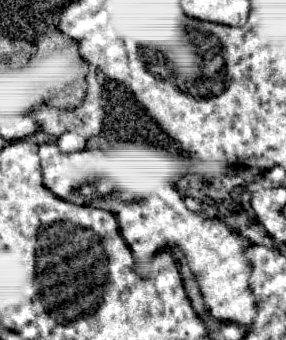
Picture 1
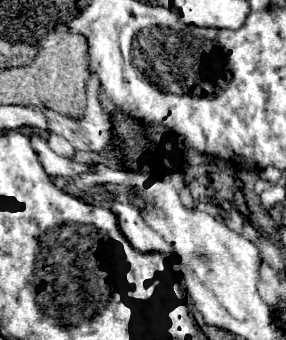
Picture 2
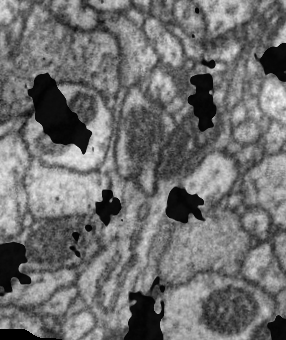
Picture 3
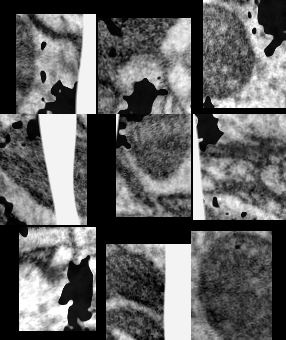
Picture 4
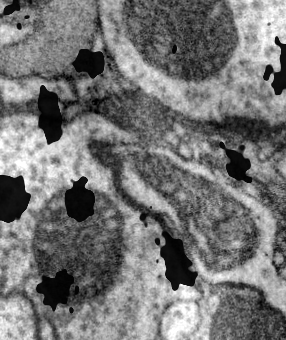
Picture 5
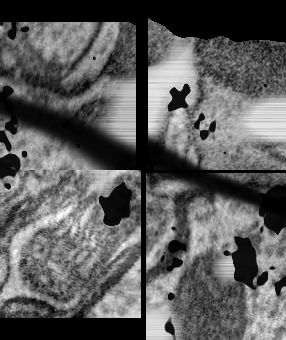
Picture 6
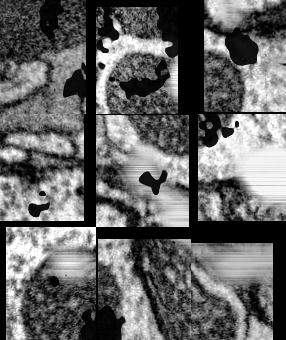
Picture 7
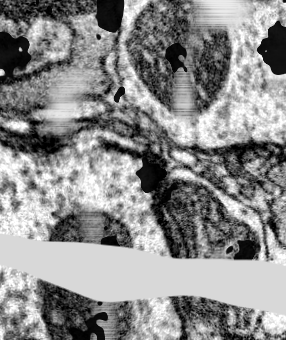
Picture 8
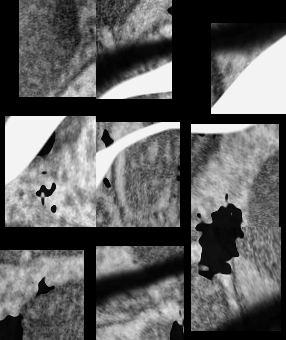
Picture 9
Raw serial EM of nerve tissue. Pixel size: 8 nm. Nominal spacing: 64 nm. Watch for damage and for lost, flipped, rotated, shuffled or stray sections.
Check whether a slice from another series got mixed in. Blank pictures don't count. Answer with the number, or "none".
3

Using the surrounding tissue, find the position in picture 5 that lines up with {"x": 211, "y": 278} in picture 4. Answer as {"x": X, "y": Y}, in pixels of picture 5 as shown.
{"x": 45, "y": 227}

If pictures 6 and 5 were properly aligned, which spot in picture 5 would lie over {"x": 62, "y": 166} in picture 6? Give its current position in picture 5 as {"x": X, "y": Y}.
{"x": 238, "y": 109}

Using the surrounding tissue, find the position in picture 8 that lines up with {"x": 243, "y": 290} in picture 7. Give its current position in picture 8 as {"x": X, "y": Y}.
{"x": 268, "y": 212}

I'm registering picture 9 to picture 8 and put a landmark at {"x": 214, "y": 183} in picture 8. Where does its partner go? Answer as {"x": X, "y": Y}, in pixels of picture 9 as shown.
{"x": 139, "y": 308}

